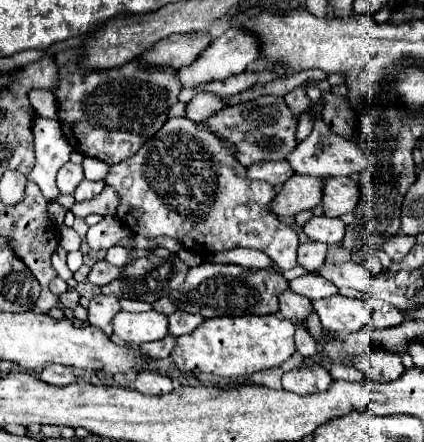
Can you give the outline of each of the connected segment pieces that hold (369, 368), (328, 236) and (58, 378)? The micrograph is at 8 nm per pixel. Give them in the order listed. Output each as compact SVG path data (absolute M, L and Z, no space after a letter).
M372 349L372 353L368 353L366 357L356 357L356 361L352 361L352 367L360 369L366 379L374 383L396 381L404 373L400 355L388 353L388 349Z
M326 215L320 217L312 217L306 225L304 225L304 233L308 235L308 239L312 241L322 241L328 245L340 243L344 237L344 221L342 219L332 219Z
M48 365L40 371L40 379L50 385L68 385L74 383L78 377L74 375L72 367L66 365Z

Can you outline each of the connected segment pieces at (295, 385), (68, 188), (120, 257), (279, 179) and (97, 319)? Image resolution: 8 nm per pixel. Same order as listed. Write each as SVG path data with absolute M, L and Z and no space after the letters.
M302 363L300 367L294 367L282 375L282 387L286 391L300 393L300 395L326 391L330 381L332 381L330 373L318 363L312 363L312 365Z
M66 163L60 171L58 171L58 189L62 193L74 193L74 189L78 187L78 183L84 179L82 173L82 165L74 165L74 163Z
M120 245L110 247L108 253L106 253L106 259L112 261L112 265L124 265L126 263L126 257L128 257L128 251L124 247L120 247Z
M264 161L264 163L248 167L248 177L250 179L260 179L260 181L266 181L270 185L282 185L292 175L294 175L294 171L288 165L288 161L268 161L268 163Z
M96 295L88 307L88 323L112 337L112 319L120 311L120 299L112 295Z

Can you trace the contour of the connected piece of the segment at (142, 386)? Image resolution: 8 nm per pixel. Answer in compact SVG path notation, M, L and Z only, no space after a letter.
M138 373L134 385L142 395L164 395L172 391L172 379L160 373Z

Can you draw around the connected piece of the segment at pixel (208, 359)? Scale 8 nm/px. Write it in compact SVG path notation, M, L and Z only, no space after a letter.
M276 315L204 319L194 333L176 339L172 359L182 373L192 373L194 377L208 373L208 375L220 375L224 379L242 381L258 371L274 369L286 363L296 353L294 331L296 327L292 321L278 319Z

